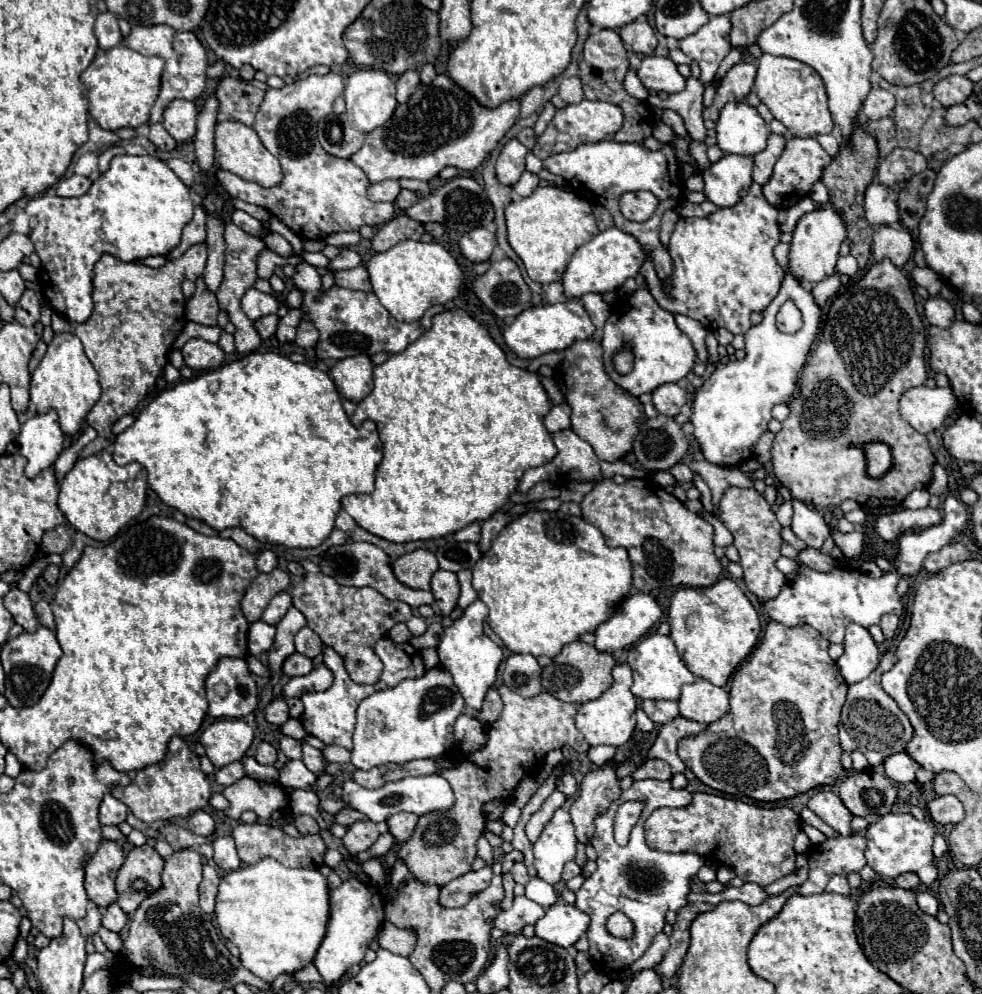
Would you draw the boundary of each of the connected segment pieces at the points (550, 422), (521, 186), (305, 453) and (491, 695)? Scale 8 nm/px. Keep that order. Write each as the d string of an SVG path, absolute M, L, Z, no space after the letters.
M568 404L552 406L550 414L544 418L544 426L548 428L548 432L558 432L558 430L570 428L570 408L568 408Z
M524 170L524 172L522 172L522 176L520 176L520 180L518 180L512 188L514 188L520 196L530 196L530 194L534 192L534 188L538 186L538 182L540 182L538 174L532 174L532 172Z
M250 352L242 356L240 360L234 360L218 370L200 374L194 380L180 380L172 386L166 386L162 392L158 392L152 398L152 402L140 414L136 414L136 422L128 430L116 436L112 456L114 456L114 462L120 466L128 462L140 462L148 470L150 488L160 496L164 504L180 510L188 518L198 518L206 522L214 530L238 526L262 544L270 542L270 544L282 544L288 548L316 548L330 536L334 528L334 518L340 510L340 500L346 494L372 492L376 468L382 460L382 442L378 438L378 430L372 420L366 420L360 428L352 426L350 418L346 416L342 408L340 392L326 372L322 372L316 366L294 364L290 358L274 354L274 352Z
M490 688L488 692L486 692L486 698L484 698L484 704L482 704L482 708L478 710L478 720L482 722L482 724L492 724L492 722L496 722L498 718L500 718L500 712L502 712L502 700L500 700L500 694L498 694L498 690L496 688Z

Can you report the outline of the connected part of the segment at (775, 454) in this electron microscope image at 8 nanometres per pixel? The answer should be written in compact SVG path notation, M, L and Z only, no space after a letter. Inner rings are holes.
M882 260L878 264L874 264L864 276L862 280L858 280L856 284L844 288L836 300L832 302L830 306L830 312L828 312L828 320L826 320L826 326L822 330L822 338L816 342L814 346L814 352L810 354L802 374L800 374L800 396L802 398L794 398L790 402L790 416L782 422L782 430L776 434L774 438L774 444L772 444L772 470L774 470L774 476L778 478L778 482L782 486L786 486L790 492L792 492L792 498L796 500L804 500L804 502L812 502L812 504L820 504L820 506L840 506L846 498L854 498L858 500L858 504L862 506L896 506L896 504L902 504L902 500L916 488L926 488L932 480L932 468L936 464L936 458L934 458L934 452L926 440L924 434L916 432L910 424L904 424L904 418L900 416L898 412L898 400L900 396L908 390L908 388L914 388L914 386L922 386L928 378L926 374L926 360L924 360L924 348L926 348L926 336L924 336L924 322L920 320L918 312L916 312L916 304L914 304L914 298L912 298L912 290L910 290L910 282L908 278L902 274L900 268L896 268L890 260ZM870 442L884 442L890 446L892 450L892 462L894 466L882 476L882 478L870 478L866 474L866 452L864 452L864 446L870 444Z

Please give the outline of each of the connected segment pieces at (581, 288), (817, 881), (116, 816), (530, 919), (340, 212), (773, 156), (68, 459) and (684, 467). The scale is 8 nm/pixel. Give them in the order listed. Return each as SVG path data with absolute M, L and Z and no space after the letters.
M616 226L604 232L598 232L590 242L580 246L572 256L572 260L568 262L566 272L562 276L564 294L568 298L580 298L588 292L596 292L596 294L612 292L620 288L626 278L634 278L638 274L644 258L646 258L644 250L634 236L618 230Z
M852 834L848 838L832 836L820 844L810 846L808 848L808 880L796 892L798 894L820 894L820 892L824 892L824 888L832 876L836 876L836 874L848 876L850 872L860 872L866 866L864 850L866 850L866 838L862 834Z
M106 794L102 798L102 804L100 804L100 824L112 824L112 826L118 826L126 820L128 816L128 808L116 800L112 794Z
M516 896L512 908L506 912L500 912L492 920L492 926L500 928L506 934L520 934L526 924L536 924L536 920L544 916L544 912L546 910L542 906L528 900L526 896Z
M336 72L324 76L310 74L286 84L280 90L268 88L266 98L256 112L254 130L262 144L280 160L284 180L276 188L260 188L254 182L246 182L232 172L218 170L220 186L232 196L250 204L264 206L280 218L292 232L308 240L322 240L334 232L350 232L360 226L382 226L394 216L392 204L378 204L368 200L368 178L352 162L330 156L322 150L316 138L318 122L332 114L334 100L344 92L344 78Z
M770 134L768 146L754 156L754 174L752 174L752 178L754 178L756 184L764 186L770 180L772 170L774 170L774 164L776 164L776 160L784 152L784 144L786 144L786 138L784 136Z
M86 428L66 450L60 452L60 456L58 456L56 462L54 462L54 470L56 470L58 482L60 482L60 480L66 476L66 472L74 466L74 462L78 460L78 454L82 452L82 448L84 448L88 442L92 442L96 436L98 436L98 434L96 434L94 428Z
M680 462L680 464L676 464L674 468L670 468L668 470L672 476L676 476L678 480L692 480L692 476L694 476L694 472L690 470L690 466L688 464L684 464L684 462Z

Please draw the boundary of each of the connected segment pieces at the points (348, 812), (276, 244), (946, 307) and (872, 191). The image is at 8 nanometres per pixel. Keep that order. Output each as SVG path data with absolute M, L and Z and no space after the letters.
M344 808L344 810L340 810L340 812L334 816L334 820L336 820L338 824L342 824L342 826L350 826L350 824L354 824L354 822L358 822L358 820L364 820L364 818L366 818L364 814L360 814L360 812L352 810L352 808Z
M269 232L267 235L272 235L264 238L267 248L271 248L280 256L292 256L294 254L291 245L282 235L276 232Z
M940 296L928 298L924 304L924 316L932 326L948 328L954 322L954 308Z
M872 182L864 194L864 216L872 226L888 226L900 220L896 194L878 182Z

